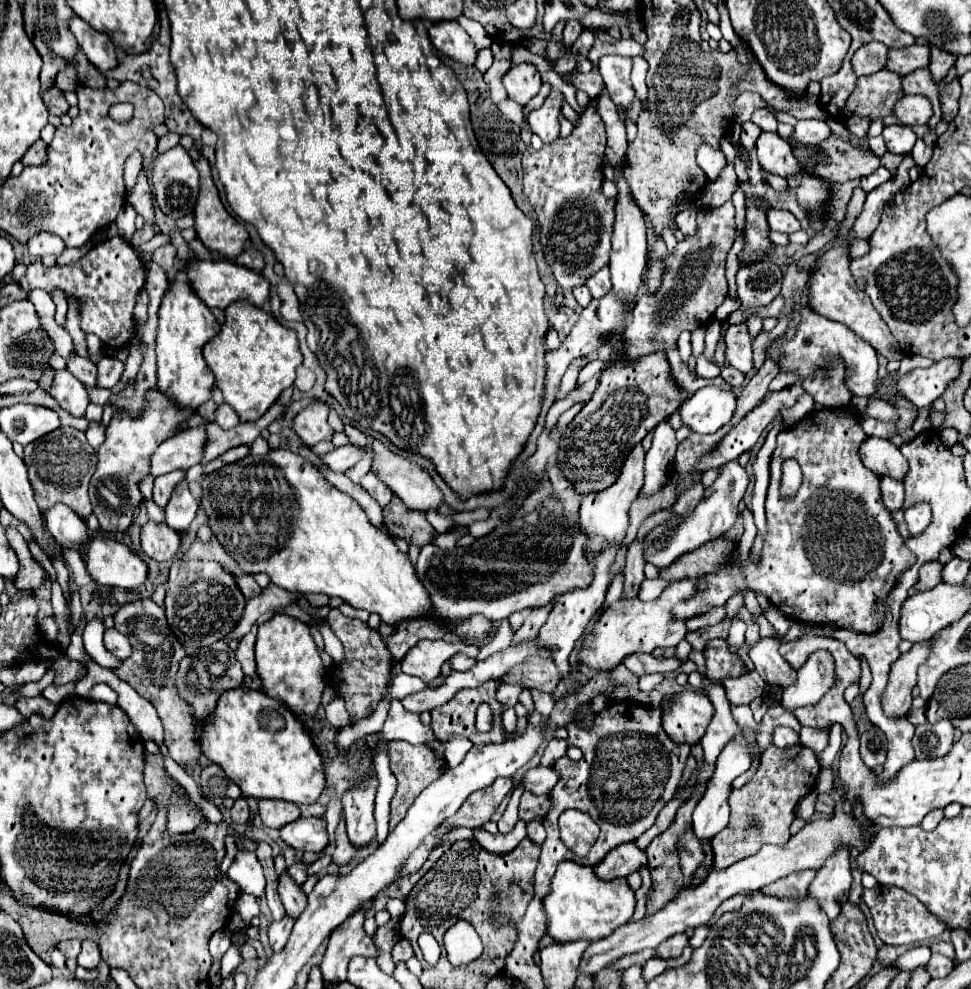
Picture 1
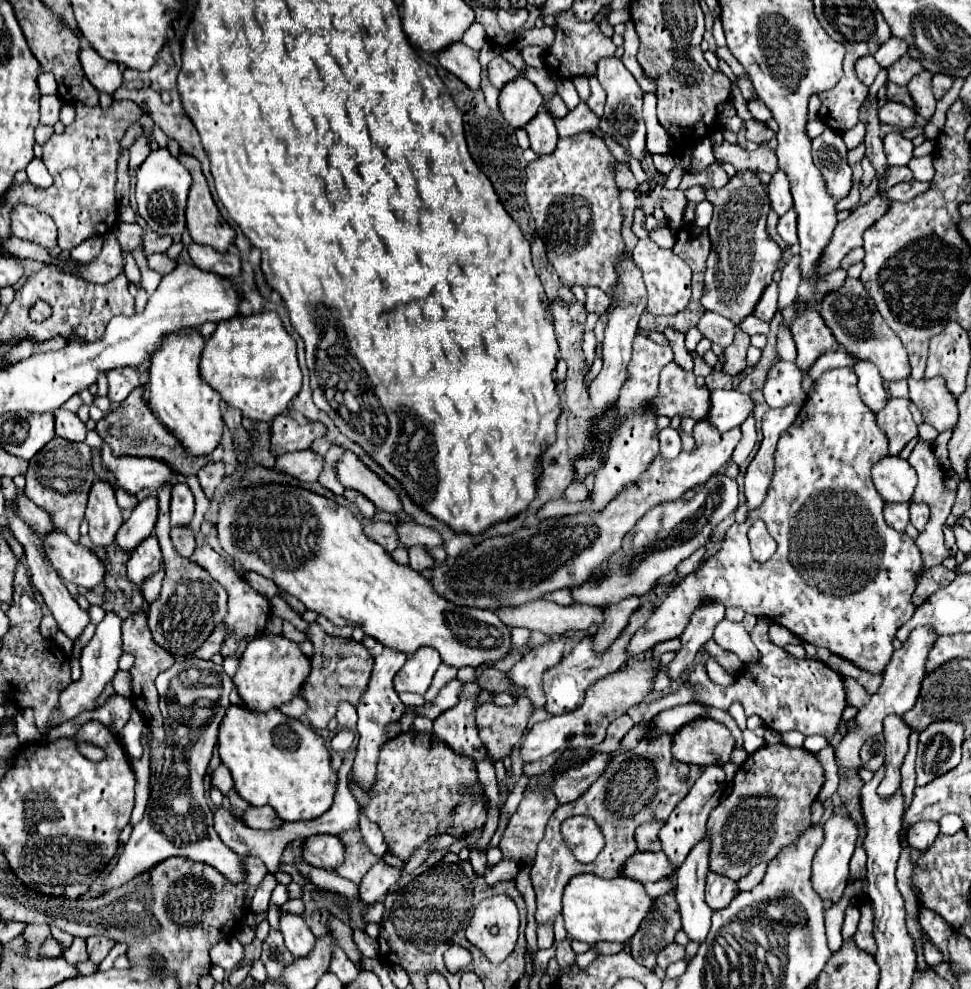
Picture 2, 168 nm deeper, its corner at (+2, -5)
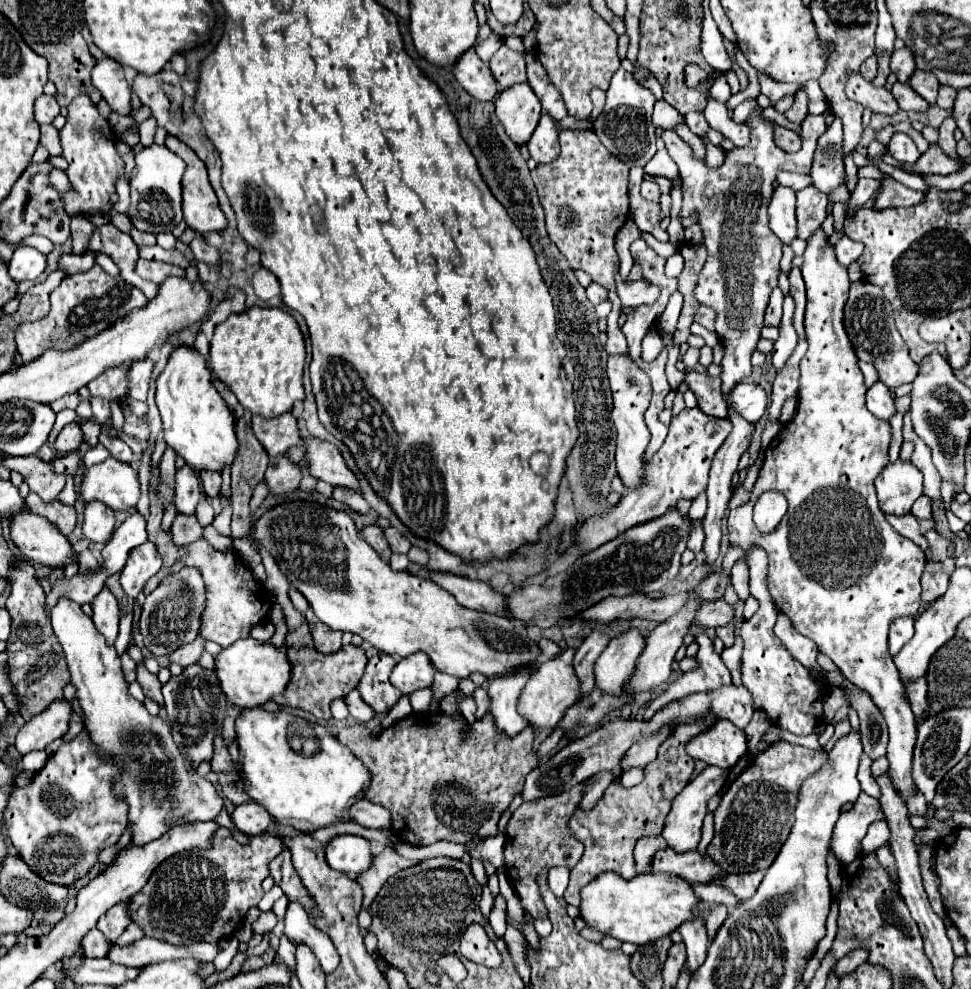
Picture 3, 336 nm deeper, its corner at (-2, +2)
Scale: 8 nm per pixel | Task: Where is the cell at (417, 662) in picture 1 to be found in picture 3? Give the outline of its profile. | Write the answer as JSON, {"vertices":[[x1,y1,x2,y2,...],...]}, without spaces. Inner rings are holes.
{"vertices":[[416,652,412,656,402,658,396,668,390,674,392,684,402,692,402,694,412,694,416,690,428,688,432,684,436,670,428,662,428,656,422,652]]}

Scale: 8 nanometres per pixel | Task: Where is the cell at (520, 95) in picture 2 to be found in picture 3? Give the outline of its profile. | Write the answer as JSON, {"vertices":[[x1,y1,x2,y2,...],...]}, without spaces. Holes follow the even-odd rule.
{"vertices":[[516,84,494,100,496,116,514,144,524,146,540,120,540,100,528,84]]}

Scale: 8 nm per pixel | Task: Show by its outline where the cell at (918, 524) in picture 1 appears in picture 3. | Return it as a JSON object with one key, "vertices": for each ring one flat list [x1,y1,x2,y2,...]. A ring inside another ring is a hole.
{"vertices":[[920,496,914,506,912,506,912,514,920,520,920,518,932,518,932,504,930,504,930,498,928,496]]}

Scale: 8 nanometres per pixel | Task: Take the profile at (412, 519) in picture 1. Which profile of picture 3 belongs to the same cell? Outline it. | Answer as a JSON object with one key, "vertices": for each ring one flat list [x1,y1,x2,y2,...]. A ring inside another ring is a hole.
{"vertices":[[366,526,364,530,360,530,360,538,364,538,380,554,380,558,384,562,390,560,392,552,390,552,390,548,388,548,388,544,386,544,386,540,382,536,382,530,378,526]]}

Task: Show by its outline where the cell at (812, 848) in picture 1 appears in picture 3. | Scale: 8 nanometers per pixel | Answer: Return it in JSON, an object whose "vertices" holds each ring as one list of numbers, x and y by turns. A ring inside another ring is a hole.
{"vertices":[[708,812,704,818,704,828,702,828,702,840,700,840,700,844,698,844,700,852,706,852,706,848,708,848,708,844,710,844,710,840,712,840,713,835,714,835,713,813]]}

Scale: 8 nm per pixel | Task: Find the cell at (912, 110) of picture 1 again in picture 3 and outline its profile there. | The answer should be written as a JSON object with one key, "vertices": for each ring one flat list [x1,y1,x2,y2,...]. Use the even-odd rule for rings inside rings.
{"vertices":[[860,72,848,74,848,82,846,82,846,96,862,106,872,108,872,112,882,112,882,114,894,114,898,112,898,104,892,98,892,94,882,88,882,86,874,86,872,82,864,80]]}

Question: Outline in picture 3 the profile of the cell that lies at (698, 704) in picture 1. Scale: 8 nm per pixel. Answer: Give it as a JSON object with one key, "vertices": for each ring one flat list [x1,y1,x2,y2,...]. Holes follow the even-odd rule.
{"vertices":[[718,720,712,728,698,734,686,750,696,760,730,770,748,752,748,738,730,720]]}

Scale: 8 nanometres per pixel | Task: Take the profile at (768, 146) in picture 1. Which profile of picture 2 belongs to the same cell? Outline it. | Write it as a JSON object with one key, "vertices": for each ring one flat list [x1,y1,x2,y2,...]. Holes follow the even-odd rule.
{"vertices":[[776,171,768,183,768,195,772,201,772,209,778,215,784,215,788,209,792,209,792,195,790,195,790,187,788,187,788,175,784,175,784,171]]}

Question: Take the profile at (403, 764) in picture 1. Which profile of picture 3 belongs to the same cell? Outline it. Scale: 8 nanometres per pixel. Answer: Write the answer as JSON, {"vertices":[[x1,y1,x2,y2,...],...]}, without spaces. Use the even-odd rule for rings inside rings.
{"vertices":[[422,712,394,722,376,738,372,738,368,728,362,724,354,724,338,732,336,738,346,744,354,752,354,756,364,762,366,768,370,768,372,782,366,798,392,812,392,832,402,842,408,842,412,846,430,846,438,840,468,844,476,838,496,836,502,812,510,806,512,798,522,792,528,772,538,766,538,756,532,748,532,728,526,728,514,738,502,738,488,714,470,726,470,734,466,734,466,724,468,722,464,720,464,716,458,714,444,716]]}

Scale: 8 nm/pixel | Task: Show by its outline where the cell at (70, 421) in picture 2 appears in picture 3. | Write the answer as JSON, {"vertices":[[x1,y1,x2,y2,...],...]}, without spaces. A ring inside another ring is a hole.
{"vertices":[[70,422,62,428,62,432,58,434,58,438,54,442,56,456,66,456,68,452,78,452,80,444,82,444,82,430,76,422]]}

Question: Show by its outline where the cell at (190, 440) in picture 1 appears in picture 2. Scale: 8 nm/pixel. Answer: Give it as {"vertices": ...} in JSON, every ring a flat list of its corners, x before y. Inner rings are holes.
{"vertices":[[102,443,102,459,104,465,114,473,116,483,130,491,138,493,140,489,150,489,152,493,160,483,174,481,178,475,168,467,168,463,160,463,158,459,140,459,140,457,122,457,116,459,112,449]]}

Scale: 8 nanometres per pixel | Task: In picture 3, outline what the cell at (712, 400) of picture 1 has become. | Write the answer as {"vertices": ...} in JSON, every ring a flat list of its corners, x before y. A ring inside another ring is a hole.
{"vertices":[[740,382,732,392,730,392,730,400,734,404,734,408,748,420,748,422,758,422,764,412,766,412,766,402,768,396,764,392,764,388,760,384,746,384]]}

